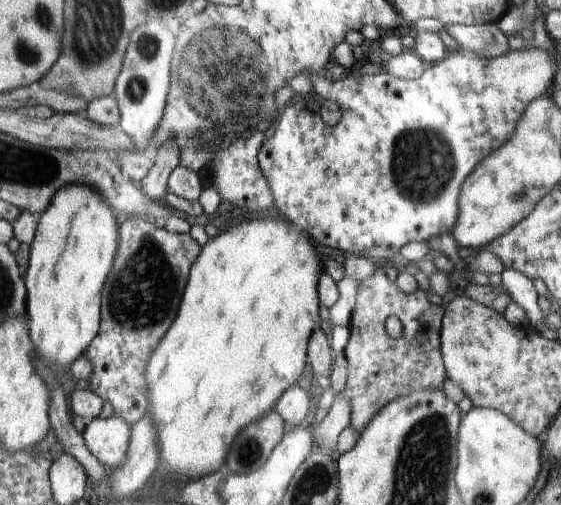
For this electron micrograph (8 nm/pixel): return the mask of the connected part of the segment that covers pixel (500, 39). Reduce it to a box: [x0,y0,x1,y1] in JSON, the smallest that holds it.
[446,23,509,57]

